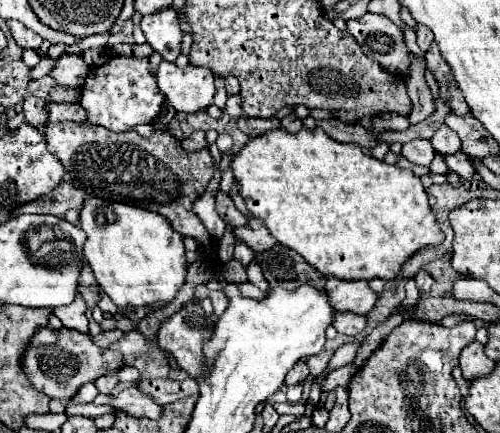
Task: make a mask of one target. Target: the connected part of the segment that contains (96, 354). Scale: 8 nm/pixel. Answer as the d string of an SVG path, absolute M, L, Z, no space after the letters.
M39 328L39 332L35 332L35 340L31 340L31 348L27 348L23 366L27 368L27 376L31 376L39 392L47 394L49 398L67 402L85 382L97 380L105 374L115 374L119 368L125 366L125 360L119 350L103 350L95 346L89 334L81 334L69 328L63 328L59 332Z

